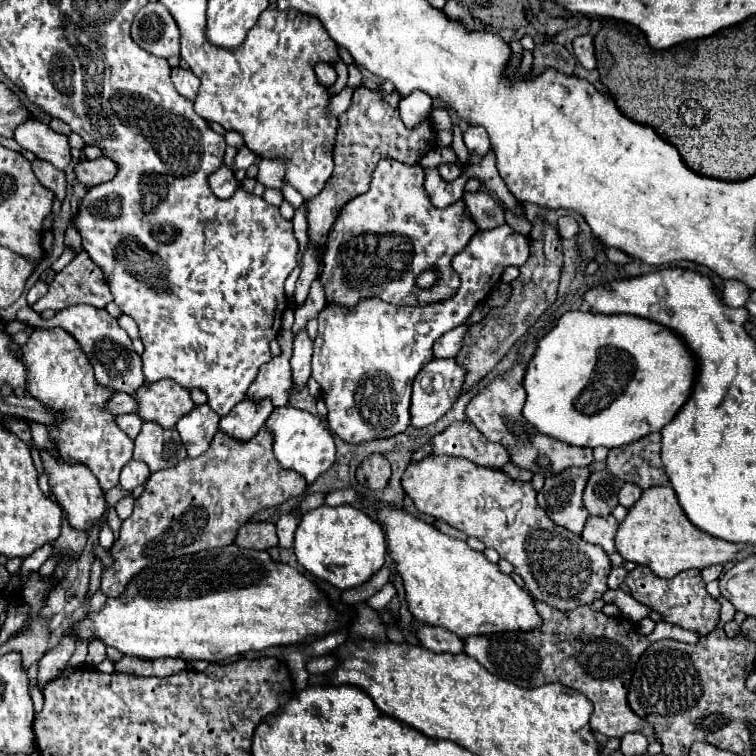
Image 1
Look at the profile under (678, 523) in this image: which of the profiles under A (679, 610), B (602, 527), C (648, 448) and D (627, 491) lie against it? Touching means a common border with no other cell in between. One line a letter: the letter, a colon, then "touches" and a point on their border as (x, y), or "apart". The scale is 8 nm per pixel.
A: touches (665, 577)
B: touches (614, 537)
C: touches (656, 485)
D: touches (636, 500)

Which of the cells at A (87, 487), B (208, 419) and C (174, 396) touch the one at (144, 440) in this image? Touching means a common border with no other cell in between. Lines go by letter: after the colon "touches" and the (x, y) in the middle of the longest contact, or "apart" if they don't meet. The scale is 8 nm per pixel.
A: apart
B: touches (181, 441)
C: touches (158, 424)

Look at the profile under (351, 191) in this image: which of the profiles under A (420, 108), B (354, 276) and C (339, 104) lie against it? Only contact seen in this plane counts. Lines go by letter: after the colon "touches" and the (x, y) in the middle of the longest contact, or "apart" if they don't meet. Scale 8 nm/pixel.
A: touches (404, 122)
B: touches (362, 193)
C: touches (349, 103)

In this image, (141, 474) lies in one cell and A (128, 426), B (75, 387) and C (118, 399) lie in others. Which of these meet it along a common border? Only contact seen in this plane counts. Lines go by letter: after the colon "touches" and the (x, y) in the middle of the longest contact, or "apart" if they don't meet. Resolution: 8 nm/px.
A: apart
B: touches (121, 469)
C: apart

